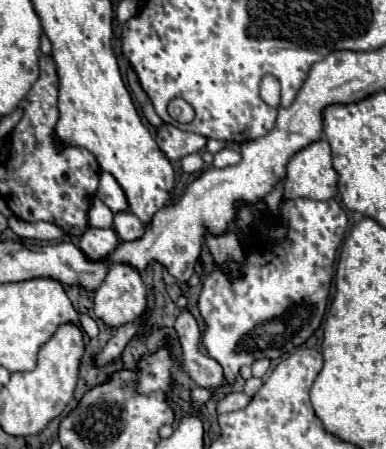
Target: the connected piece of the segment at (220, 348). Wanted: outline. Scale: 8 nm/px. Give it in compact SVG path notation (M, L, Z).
M295 199L281 201L279 219L289 227L289 239L283 245L271 247L271 253L261 255L261 241L257 241L257 249L251 249L245 269L231 263L229 275L213 269L203 281L199 297L199 311L207 321L203 345L223 365L229 383L241 365L251 365L263 357L279 359L291 355L295 347L315 333L325 315L333 255L345 237L347 215L335 199Z

